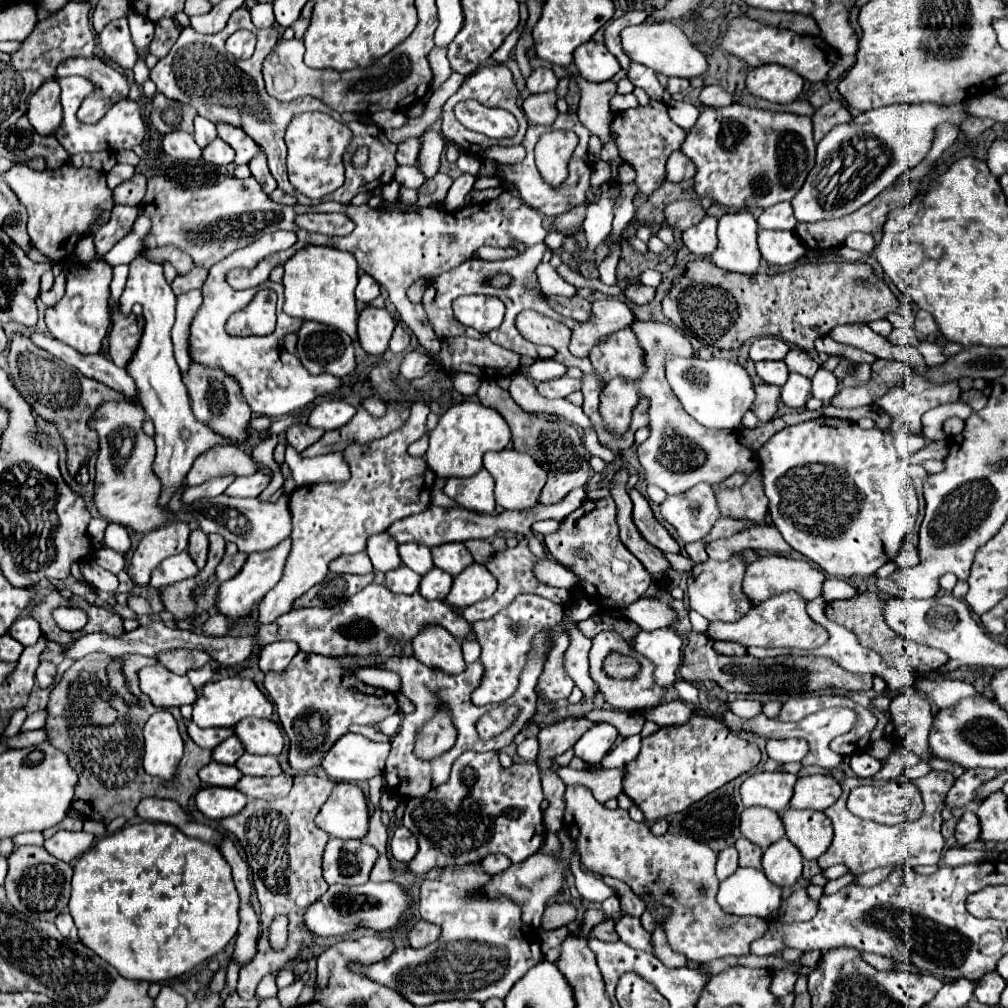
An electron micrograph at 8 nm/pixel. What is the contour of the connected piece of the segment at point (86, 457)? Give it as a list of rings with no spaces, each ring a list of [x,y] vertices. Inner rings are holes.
[[[14,335],[8,351],[8,367],[6,367],[14,387],[20,391],[24,401],[32,407],[32,411],[54,423],[62,435],[62,441],[66,445],[66,467],[68,473],[74,477],[82,463],[88,463],[96,455],[96,433],[88,429],[88,419],[94,413],[94,407],[102,401],[114,401],[124,399],[114,389],[106,389],[104,385],[98,385],[98,381],[90,381],[88,377],[82,377],[78,369],[72,369],[64,361],[58,361],[56,357],[50,357],[48,351],[36,347],[28,337]]]

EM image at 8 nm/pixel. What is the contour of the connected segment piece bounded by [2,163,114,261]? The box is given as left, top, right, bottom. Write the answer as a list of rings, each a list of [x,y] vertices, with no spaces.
[[[72,163],[62,165],[54,171],[36,171],[28,165],[16,165],[2,179],[14,189],[18,201],[28,209],[28,235],[32,245],[54,261],[68,257],[78,239],[82,239],[98,209],[112,209],[112,191],[106,189],[104,173],[94,169],[76,169]]]

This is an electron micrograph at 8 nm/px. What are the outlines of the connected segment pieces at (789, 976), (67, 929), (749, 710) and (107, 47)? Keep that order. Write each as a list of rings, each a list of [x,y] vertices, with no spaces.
[[[794,965],[794,967],[786,967],[786,969],[780,969],[780,971],[774,973],[774,977],[772,977],[772,985],[770,985],[770,991],[772,991],[772,995],[774,995],[776,999],[782,999],[782,997],[786,997],[786,995],[792,993],[794,983],[796,983],[796,969],[798,969],[798,965]]]
[[[64,911],[64,913],[60,913],[60,915],[56,917],[56,927],[58,927],[58,931],[60,931],[66,939],[78,941],[76,925],[74,925],[74,921],[72,921],[72,917],[70,917],[70,913],[68,913],[68,911]]]
[[[736,699],[732,703],[726,703],[726,707],[732,713],[738,713],[740,717],[754,717],[754,715],[760,715],[762,713],[762,703],[756,700]]]
[[[120,17],[104,27],[104,31],[98,35],[100,37],[100,47],[104,55],[116,63],[122,69],[132,69],[136,61],[134,45],[130,41],[130,29],[128,29],[128,19]]]

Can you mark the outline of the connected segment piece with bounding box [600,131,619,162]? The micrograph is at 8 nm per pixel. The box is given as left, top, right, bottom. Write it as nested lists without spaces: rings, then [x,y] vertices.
[[[610,131],[610,140],[604,145],[600,158],[603,161],[610,162],[619,156],[618,148],[615,142],[614,134]]]

